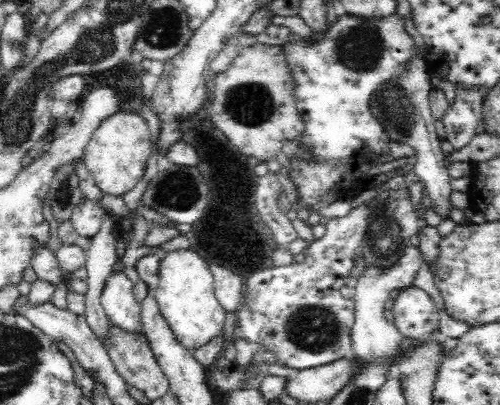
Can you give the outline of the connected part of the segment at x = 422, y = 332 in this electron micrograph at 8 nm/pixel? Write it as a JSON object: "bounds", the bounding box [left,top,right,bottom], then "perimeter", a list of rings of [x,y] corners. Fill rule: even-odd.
{"bounds":[392,284,440,341],"perimeter":[[[413,284],[400,289],[392,310],[394,327],[407,340],[427,341],[440,322],[439,309],[431,297]]]}

